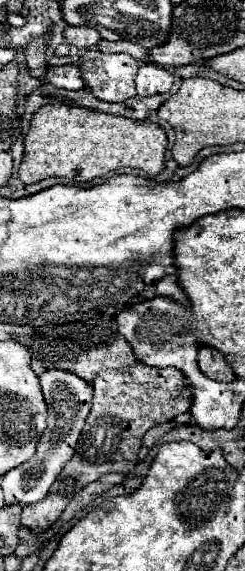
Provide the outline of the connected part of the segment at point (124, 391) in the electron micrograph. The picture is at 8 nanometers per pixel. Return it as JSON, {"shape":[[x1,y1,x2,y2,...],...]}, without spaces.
{"shape":[[145,363,131,365,129,369,103,369,93,381,95,397,91,413,85,421,73,459,63,467,47,497,35,505,25,505,21,523,33,533,43,533,59,521,61,513,77,491,97,481,107,473,129,473,137,465,137,453,143,435,163,423,175,419,179,413,189,411,193,401,191,383,175,367,149,367]]}

